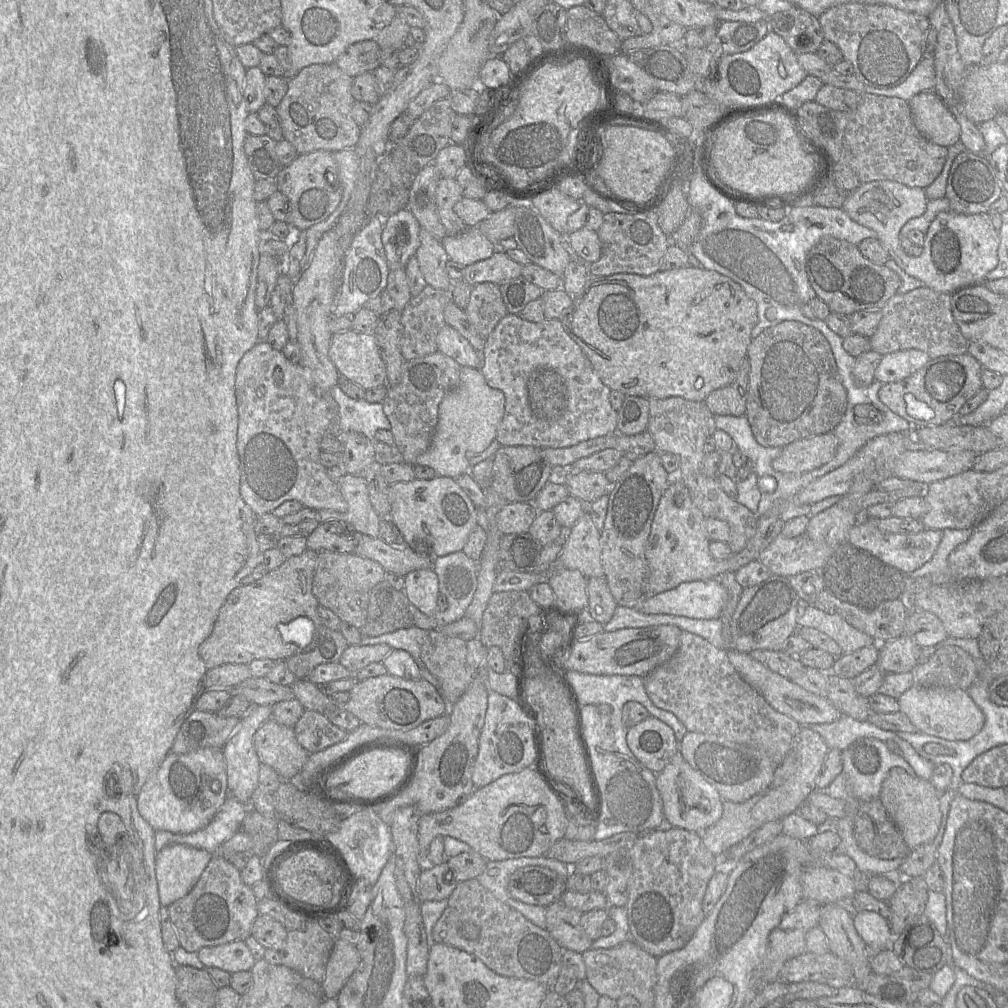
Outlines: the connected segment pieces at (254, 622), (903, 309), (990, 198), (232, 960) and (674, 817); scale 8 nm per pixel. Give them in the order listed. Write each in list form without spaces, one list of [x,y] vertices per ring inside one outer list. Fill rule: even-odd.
[[[307,549],[298,556],[287,558],[280,567],[267,572],[261,579],[240,585],[227,596],[211,634],[199,646],[199,654],[207,670],[226,663],[248,665],[256,659],[284,661],[313,649],[317,633],[323,625],[318,615],[319,603],[312,593],[317,559],[318,553]]]
[[[928,287],[914,288],[904,294],[895,294],[882,308],[882,317],[875,333],[868,338],[870,350],[882,356],[900,350],[917,349],[927,353],[931,359],[946,355],[967,353],[968,341],[963,337],[951,311],[951,294],[938,292]]]
[[[966,151],[953,161],[946,188],[950,211],[964,215],[987,213],[991,205],[1003,194],[995,170],[985,156]]]
[[[241,940],[203,947],[197,954],[206,968],[219,968],[229,974],[250,971],[256,962],[245,941]]]
[[[680,751],[663,771],[657,774],[656,786],[667,825],[702,834],[717,823],[723,814],[725,800],[711,783],[685,761]]]

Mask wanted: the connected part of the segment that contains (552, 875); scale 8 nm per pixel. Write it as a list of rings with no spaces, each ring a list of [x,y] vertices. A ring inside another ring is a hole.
[[[544,866],[520,868],[508,882],[508,892],[512,898],[544,907],[559,900],[566,890],[567,878]]]

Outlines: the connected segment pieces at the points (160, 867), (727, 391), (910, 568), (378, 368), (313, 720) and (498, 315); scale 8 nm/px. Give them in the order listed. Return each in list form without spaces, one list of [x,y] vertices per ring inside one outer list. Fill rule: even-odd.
[[[170,844],[156,852],[155,872],[160,905],[168,907],[186,896],[212,856],[206,850],[185,844]]]
[[[745,357],[735,381],[708,395],[704,403],[713,415],[745,415],[749,371],[749,362]]]
[[[863,517],[850,529],[847,542],[867,550],[897,571],[909,574],[931,559],[941,535],[940,529],[924,529],[918,533],[889,533],[876,527],[871,518]]]
[[[354,329],[332,335],[329,357],[339,374],[365,390],[387,384],[386,364],[375,334]]]
[[[304,710],[293,731],[298,743],[309,754],[342,742],[349,734],[332,724],[324,714],[312,710]]]
[[[483,282],[474,286],[465,312],[480,336],[487,339],[499,321],[508,315],[500,285]]]

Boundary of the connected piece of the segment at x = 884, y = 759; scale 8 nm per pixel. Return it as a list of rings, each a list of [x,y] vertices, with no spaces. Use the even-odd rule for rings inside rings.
[[[861,738],[842,751],[842,773],[846,777],[849,796],[856,802],[870,801],[879,798],[881,787],[891,768],[899,767],[909,775],[917,776],[903,756],[892,753],[887,744],[876,738]]]

